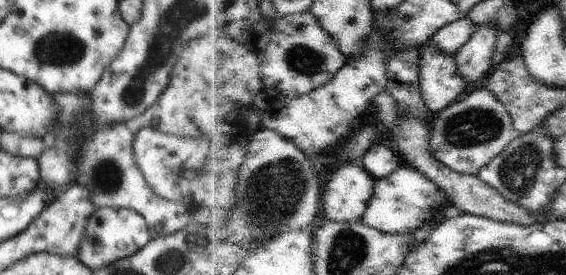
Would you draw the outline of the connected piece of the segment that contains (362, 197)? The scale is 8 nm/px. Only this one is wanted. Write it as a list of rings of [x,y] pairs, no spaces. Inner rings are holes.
[[[353,161],[329,179],[325,188],[326,220],[359,223],[364,221],[376,194],[378,179],[364,166]]]

